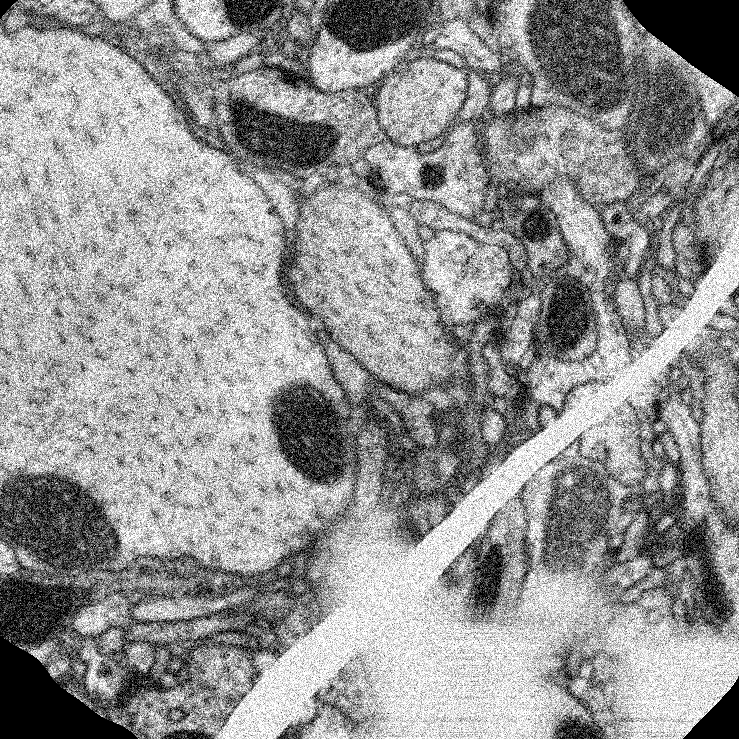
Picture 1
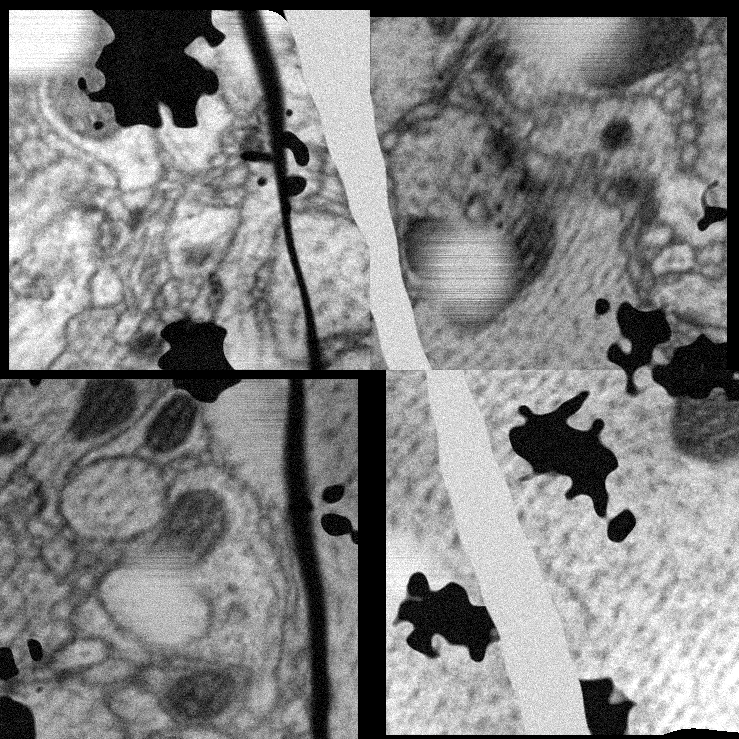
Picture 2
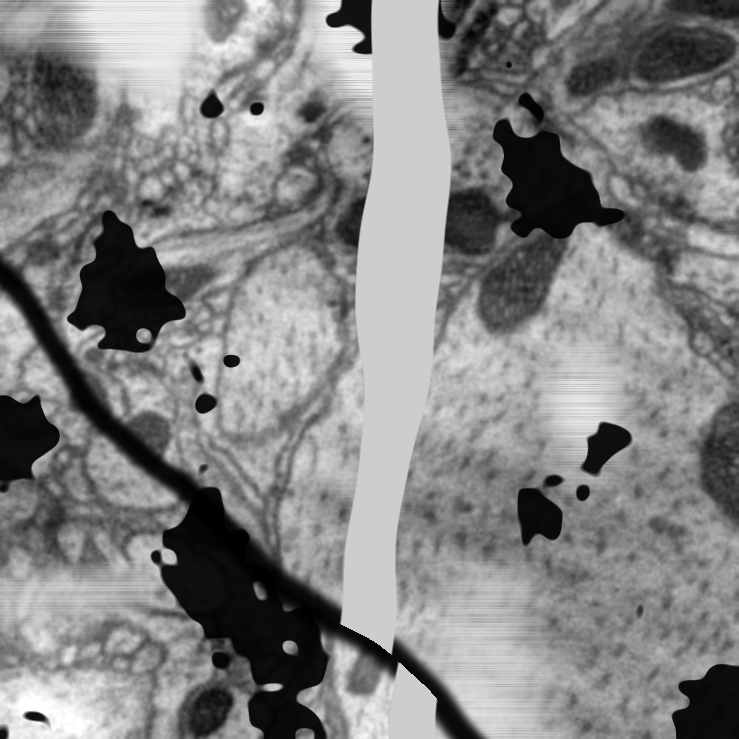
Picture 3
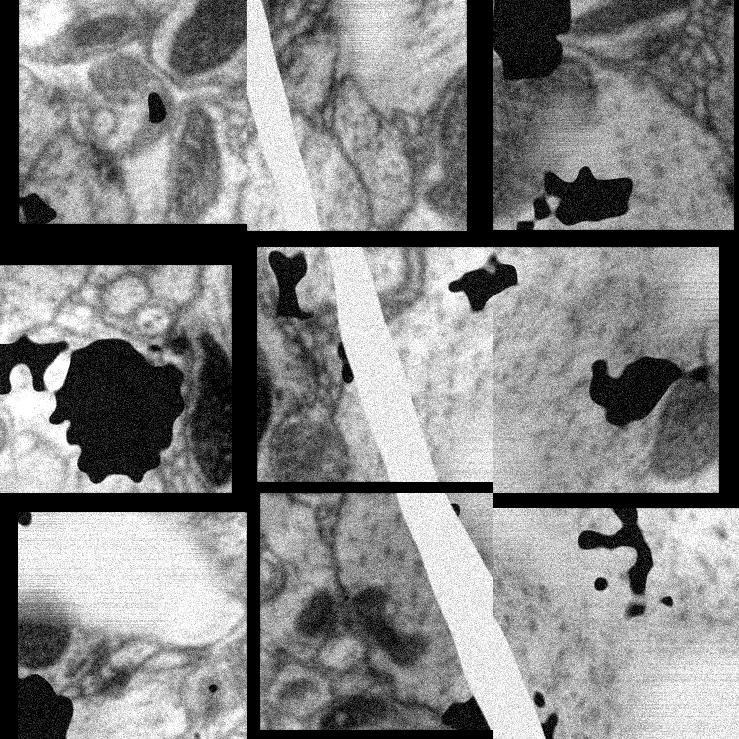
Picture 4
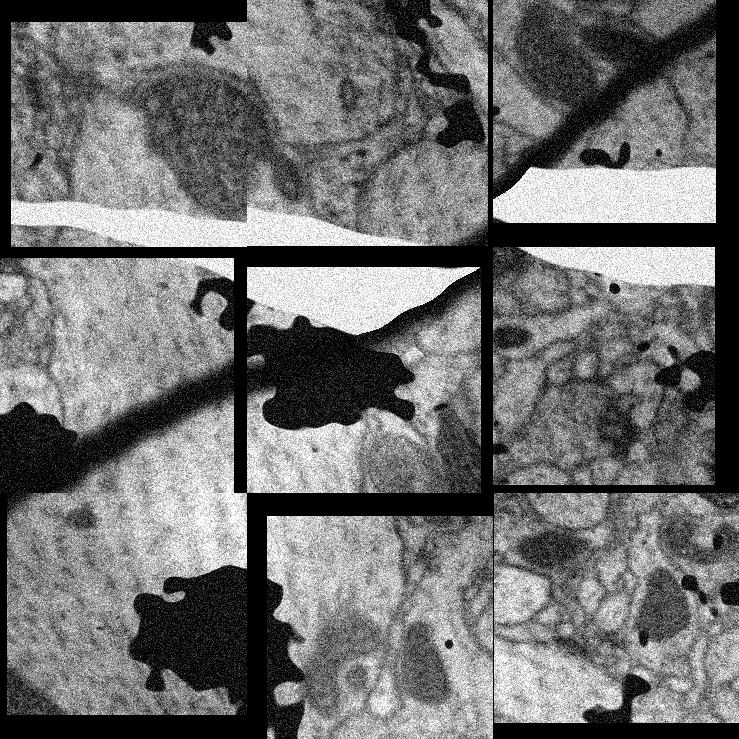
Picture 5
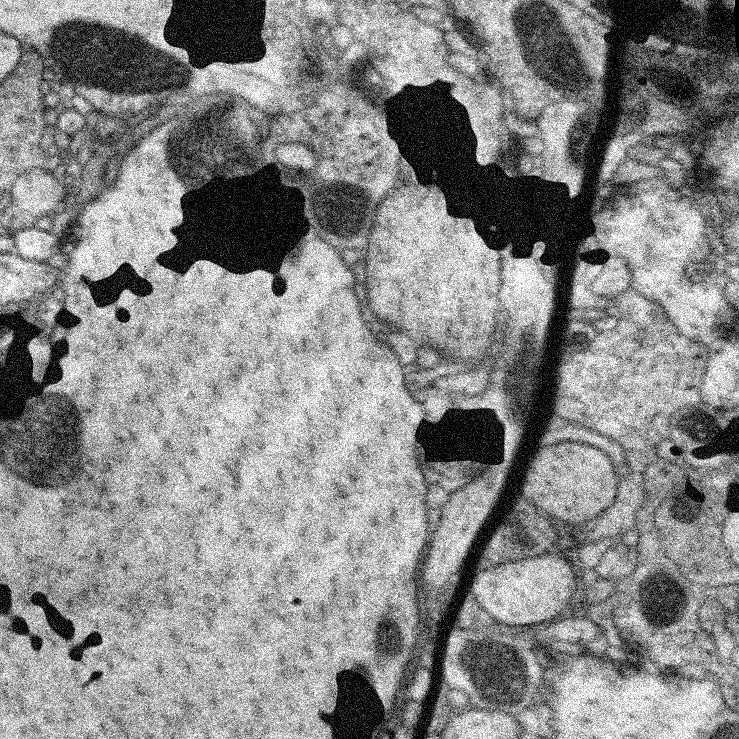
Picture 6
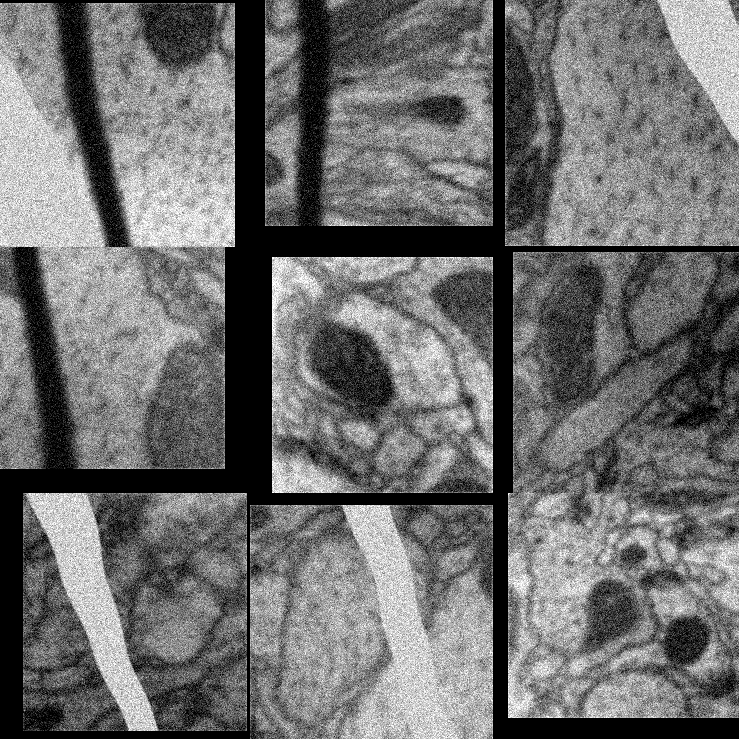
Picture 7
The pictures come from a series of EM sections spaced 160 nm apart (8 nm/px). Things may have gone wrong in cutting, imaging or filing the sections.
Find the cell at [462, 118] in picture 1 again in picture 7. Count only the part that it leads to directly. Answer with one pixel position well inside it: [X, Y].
[573, 692]

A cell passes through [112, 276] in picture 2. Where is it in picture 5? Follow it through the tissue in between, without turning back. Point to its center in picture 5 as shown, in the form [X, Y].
[509, 337]

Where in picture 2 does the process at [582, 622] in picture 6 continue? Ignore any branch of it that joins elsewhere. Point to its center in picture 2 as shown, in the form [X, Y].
[83, 652]

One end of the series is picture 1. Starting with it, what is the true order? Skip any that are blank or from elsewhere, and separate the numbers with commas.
1, 7, 3, 2, 6, 4, 5

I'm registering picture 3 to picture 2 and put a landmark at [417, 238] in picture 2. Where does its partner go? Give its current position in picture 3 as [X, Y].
[349, 214]

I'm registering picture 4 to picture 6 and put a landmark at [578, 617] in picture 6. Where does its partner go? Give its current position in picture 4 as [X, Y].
[128, 642]

